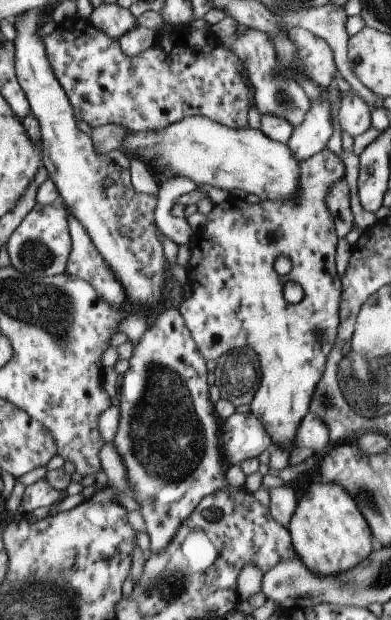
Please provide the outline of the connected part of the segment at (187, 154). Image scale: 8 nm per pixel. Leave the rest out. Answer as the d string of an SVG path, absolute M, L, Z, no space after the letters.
M206 116L184 117L160 131L130 131L120 151L146 161L154 172L172 169L174 176L191 179L198 186L208 183L229 192L244 189L260 197L260 202L286 201L300 191L300 164L287 143L274 141L249 127L230 129Z

